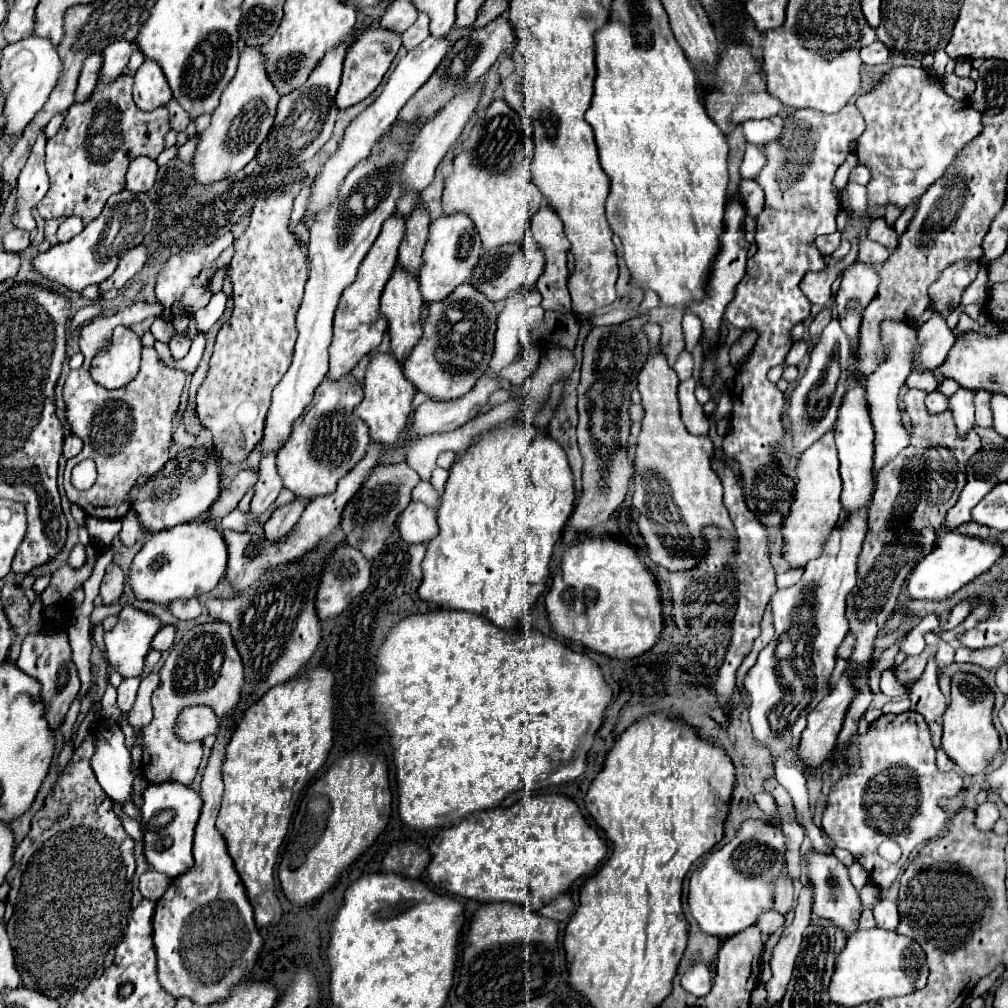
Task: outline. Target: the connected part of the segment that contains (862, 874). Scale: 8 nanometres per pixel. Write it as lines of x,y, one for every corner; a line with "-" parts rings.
851,864
849,866
849,878
851,878
851,882
853,882
853,886
857,888
857,890
861,890
865,884
867,884
867,872
863,870
863,868
859,868
859,864

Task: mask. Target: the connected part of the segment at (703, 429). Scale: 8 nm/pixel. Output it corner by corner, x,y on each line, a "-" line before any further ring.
693,378
679,382
679,404
681,404
681,418
683,424
691,434
707,434
709,432
709,420
703,414
703,408
695,400
695,390
697,382

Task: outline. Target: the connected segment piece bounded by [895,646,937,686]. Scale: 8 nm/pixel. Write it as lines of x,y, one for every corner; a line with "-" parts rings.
925,648
925,652
921,652
919,656
907,656
905,662
901,666
897,666
895,670
895,678
903,684
903,686
911,686
915,680
921,678
923,670
925,670
925,664
927,664
927,658
931,654
935,654
937,650
935,648

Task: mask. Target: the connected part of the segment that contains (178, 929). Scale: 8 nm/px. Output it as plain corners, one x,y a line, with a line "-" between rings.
221,718
217,742
203,774
203,808
193,844
195,866
171,882
153,914
153,942
157,952
159,982
169,994
189,996
193,1004
199,1006
223,1002
231,994
233,986
253,972
263,948
263,938
253,922
253,908
247,900
239,874
235,872
233,860
227,854
227,844
215,828
223,794
221,766
233,728
235,724

